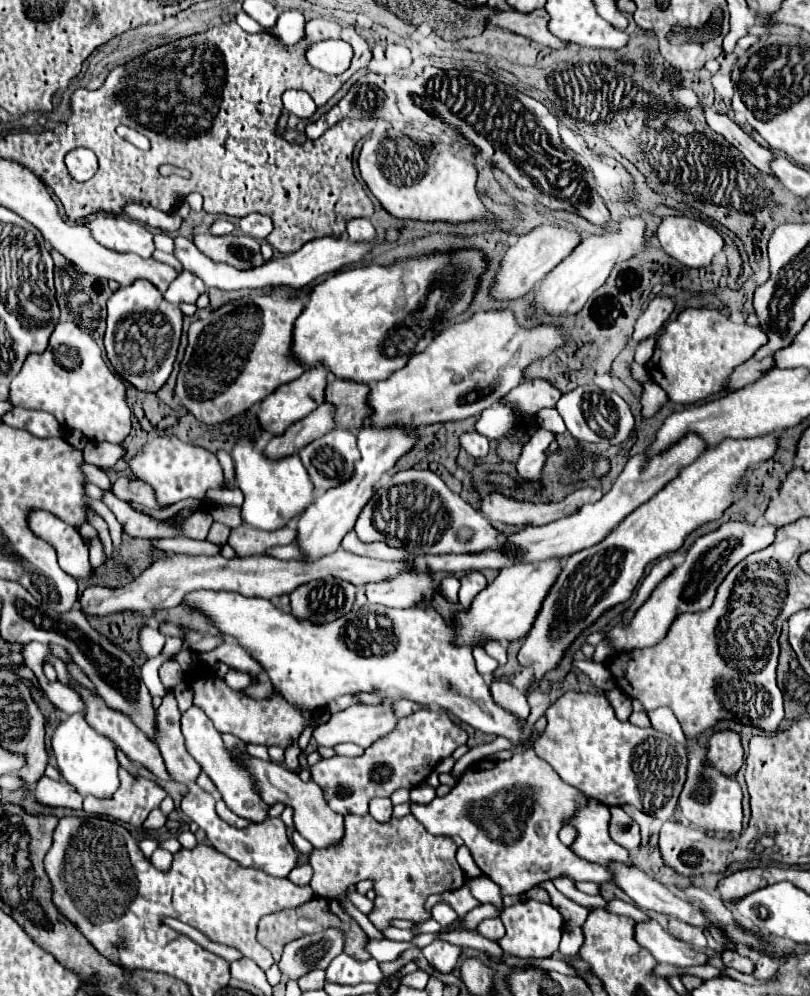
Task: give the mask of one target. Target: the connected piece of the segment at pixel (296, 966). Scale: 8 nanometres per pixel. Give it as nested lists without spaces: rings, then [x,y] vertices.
[[[336,927],[304,935],[284,947],[278,967],[286,979],[298,979],[312,969],[326,969],[344,951],[344,939],[344,931]]]

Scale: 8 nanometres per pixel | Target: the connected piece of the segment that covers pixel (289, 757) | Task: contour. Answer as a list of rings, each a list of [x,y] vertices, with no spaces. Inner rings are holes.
[[[294,743],[292,747],[288,747],[286,749],[286,765],[288,765],[288,769],[290,771],[294,771],[294,773],[298,773],[300,771],[300,765],[298,765],[298,753],[300,753],[300,749],[298,749],[298,743]]]

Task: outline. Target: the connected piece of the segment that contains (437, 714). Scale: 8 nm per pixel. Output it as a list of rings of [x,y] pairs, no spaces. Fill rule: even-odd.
[[[420,709],[420,711],[400,719],[396,731],[392,731],[392,735],[372,743],[372,747],[368,747],[364,751],[364,755],[360,755],[360,757],[334,755],[332,759],[320,759],[320,763],[316,763],[310,771],[312,771],[312,779],[324,791],[324,799],[332,811],[336,811],[340,815],[350,815],[350,813],[352,815],[368,815],[370,799],[390,797],[396,789],[412,789],[412,787],[424,783],[428,779],[428,775],[434,771],[434,767],[444,757],[450,757],[460,745],[466,745],[466,741],[468,741],[468,733],[462,727],[458,727],[446,711]]]

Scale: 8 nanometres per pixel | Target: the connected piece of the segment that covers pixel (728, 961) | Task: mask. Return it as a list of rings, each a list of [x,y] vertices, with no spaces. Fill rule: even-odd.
[[[734,949],[724,951],[724,953],[722,953],[722,961],[724,961],[726,967],[738,969],[738,971],[742,971],[742,973],[754,973],[754,969],[756,969],[756,965],[754,965],[746,955],[742,955],[742,953],[734,951]]]

